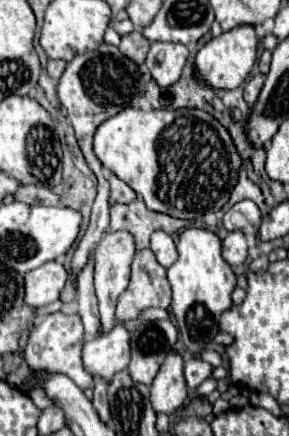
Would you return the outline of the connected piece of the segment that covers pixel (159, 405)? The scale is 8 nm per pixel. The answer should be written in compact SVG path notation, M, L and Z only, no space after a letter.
M169 353L151 385L151 405L155 413L173 415L183 407L187 399L187 385L183 379L183 359L177 353Z

